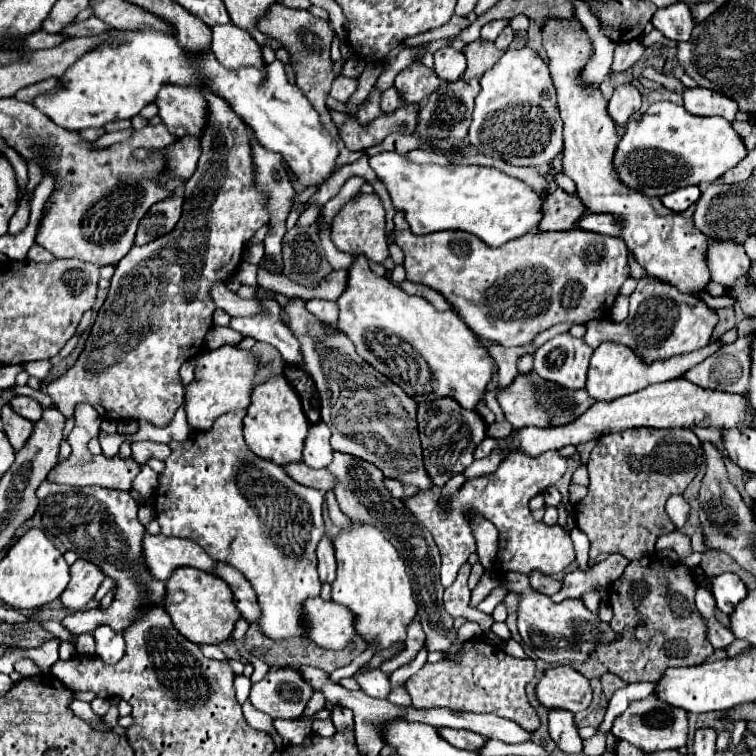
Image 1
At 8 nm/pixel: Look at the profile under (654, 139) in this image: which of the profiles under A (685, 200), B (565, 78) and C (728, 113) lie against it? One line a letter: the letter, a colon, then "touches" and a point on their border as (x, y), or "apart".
A: touches (679, 189)
B: touches (621, 179)
C: touches (706, 115)

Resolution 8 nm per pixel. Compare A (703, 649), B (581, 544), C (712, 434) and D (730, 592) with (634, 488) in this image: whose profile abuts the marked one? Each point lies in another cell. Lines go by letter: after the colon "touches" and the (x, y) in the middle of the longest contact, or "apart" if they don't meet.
A: touches (641, 557)
B: touches (586, 537)
C: touches (695, 434)
D: apart

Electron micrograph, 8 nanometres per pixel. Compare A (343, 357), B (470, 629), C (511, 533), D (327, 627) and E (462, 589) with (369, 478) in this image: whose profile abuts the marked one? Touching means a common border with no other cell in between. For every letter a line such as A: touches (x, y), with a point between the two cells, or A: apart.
A: touches (363, 460)
B: touches (457, 638)
C: touches (431, 536)
D: apart
E: touches (444, 607)

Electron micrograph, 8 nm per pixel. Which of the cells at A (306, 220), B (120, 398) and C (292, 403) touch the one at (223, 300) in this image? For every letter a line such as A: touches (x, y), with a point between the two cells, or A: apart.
A: apart
B: touches (210, 293)
C: apart

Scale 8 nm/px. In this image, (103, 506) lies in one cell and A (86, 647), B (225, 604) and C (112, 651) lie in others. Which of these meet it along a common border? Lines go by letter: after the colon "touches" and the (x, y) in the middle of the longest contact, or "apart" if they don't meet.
A: touches (85, 632)
B: touches (165, 592)
C: touches (108, 626)

